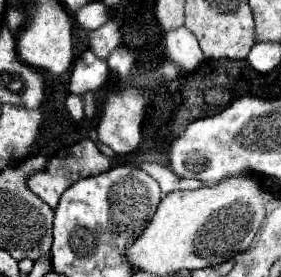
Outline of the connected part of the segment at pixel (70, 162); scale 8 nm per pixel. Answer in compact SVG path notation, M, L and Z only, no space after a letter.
M85 138L81 142L77 142L73 148L69 150L59 150L57 154L53 154L47 162L47 166L35 174L29 176L29 190L33 194L37 194L45 204L49 204L51 208L57 208L57 202L63 194L63 190L67 190L71 184L75 184L77 180L81 178L87 178L87 176L97 176L97 174L103 174L111 168L111 160L107 156L103 156L99 152L99 148L95 146L93 140Z

